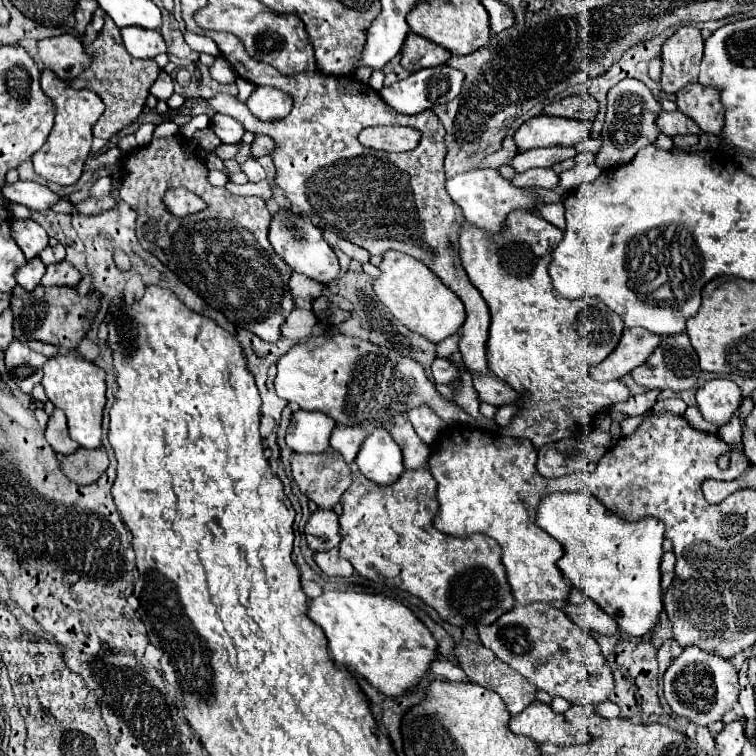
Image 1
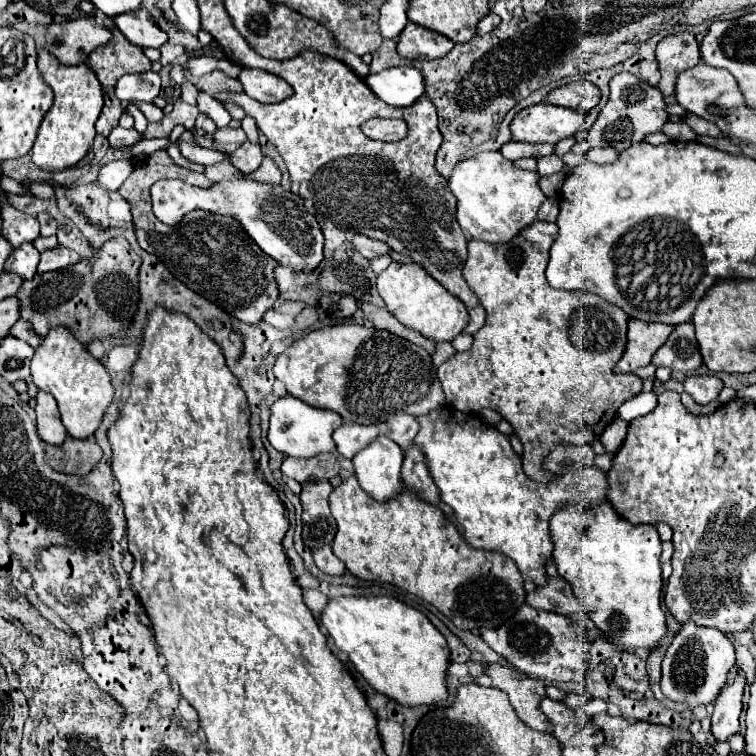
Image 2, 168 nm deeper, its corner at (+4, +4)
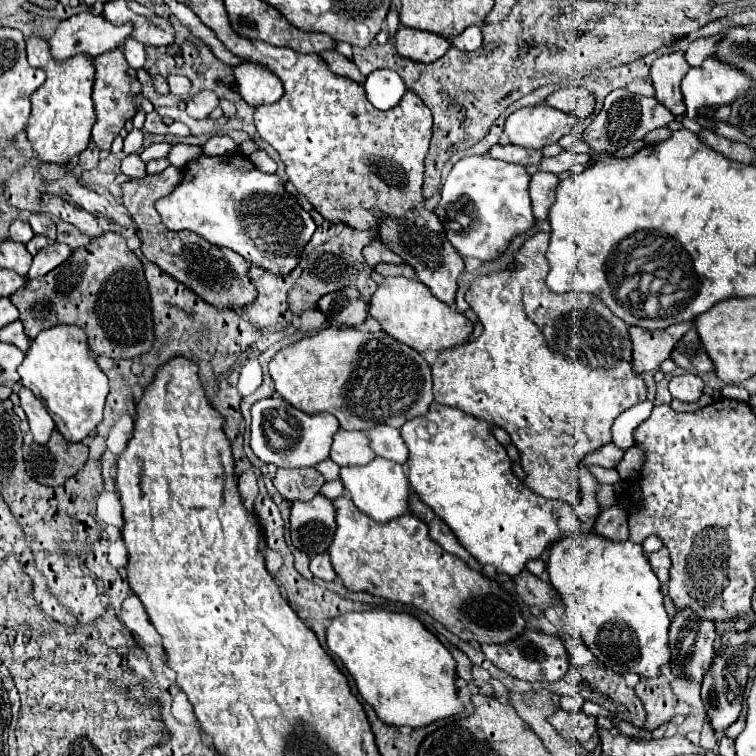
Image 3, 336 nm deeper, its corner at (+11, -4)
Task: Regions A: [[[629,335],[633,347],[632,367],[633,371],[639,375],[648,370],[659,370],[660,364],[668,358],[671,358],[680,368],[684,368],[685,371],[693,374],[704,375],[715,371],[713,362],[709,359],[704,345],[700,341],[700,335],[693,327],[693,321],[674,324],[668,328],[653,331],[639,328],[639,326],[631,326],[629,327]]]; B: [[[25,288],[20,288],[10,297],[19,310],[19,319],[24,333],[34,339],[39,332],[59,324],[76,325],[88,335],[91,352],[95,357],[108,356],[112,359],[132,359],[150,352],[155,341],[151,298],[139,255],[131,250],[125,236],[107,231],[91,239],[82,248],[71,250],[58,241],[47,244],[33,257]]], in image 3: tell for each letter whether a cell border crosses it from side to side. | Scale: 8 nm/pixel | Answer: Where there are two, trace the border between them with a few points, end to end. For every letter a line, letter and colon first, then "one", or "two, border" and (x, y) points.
A: two, border (692, 326), (675, 344), (669, 355), (670, 357)
B: two, border (73, 250), (59, 265), (56, 265), (39, 277), (29, 279)

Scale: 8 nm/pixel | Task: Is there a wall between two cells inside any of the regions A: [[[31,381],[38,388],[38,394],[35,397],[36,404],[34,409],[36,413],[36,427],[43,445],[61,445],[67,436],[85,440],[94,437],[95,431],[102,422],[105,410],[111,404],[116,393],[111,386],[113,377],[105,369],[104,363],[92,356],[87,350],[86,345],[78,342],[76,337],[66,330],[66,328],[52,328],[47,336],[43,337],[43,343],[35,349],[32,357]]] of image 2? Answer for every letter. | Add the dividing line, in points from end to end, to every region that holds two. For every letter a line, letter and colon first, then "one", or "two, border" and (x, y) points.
A: two, border (38, 390), (47, 391), (52, 395), (57, 404), (60, 421), (68, 435)

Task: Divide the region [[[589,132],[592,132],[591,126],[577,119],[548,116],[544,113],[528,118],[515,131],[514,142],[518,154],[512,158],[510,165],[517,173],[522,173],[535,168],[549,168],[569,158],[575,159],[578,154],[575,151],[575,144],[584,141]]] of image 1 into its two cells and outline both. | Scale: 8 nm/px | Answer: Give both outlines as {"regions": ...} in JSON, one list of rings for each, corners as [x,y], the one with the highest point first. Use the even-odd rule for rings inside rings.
{"regions":[[[[541,113],[528,118],[519,126],[515,131],[514,142],[520,152],[553,146],[573,148],[575,144],[584,141],[589,132],[592,130],[587,122]]],[[[553,146],[553,148],[534,148],[524,152],[518,151],[518,154],[512,158],[510,165],[517,173],[526,172],[535,168],[549,168],[557,162],[574,158],[576,154],[575,147]]]]}

